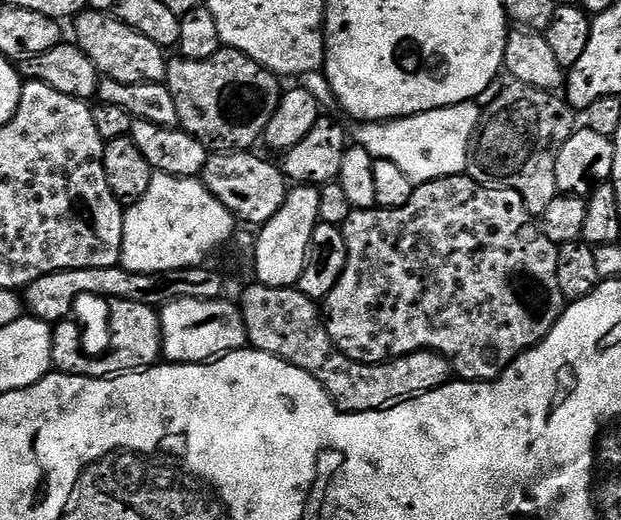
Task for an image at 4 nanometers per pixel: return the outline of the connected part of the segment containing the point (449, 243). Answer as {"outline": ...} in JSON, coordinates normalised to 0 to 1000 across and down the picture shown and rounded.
{"outline":[[[741,331],[721,342],[670,356],[665,377],[659,377],[659,392],[638,404],[567,404],[562,423],[556,423],[549,442],[544,435],[515,427],[510,438],[504,438],[504,454],[498,460],[498,479],[491,485],[491,515],[485,515],[485,538],[478,554],[491,569],[509,577],[519,577],[528,563],[527,583],[519,583],[517,588],[527,637],[533,658],[556,685],[562,685],[562,692],[615,700],[673,673],[697,673],[726,698],[728,713],[744,733],[789,735],[802,727],[804,717],[836,681],[857,673],[907,604],[910,575],[897,546],[899,490],[900,475],[882,462],[873,433],[849,406],[833,369],[805,365],[800,358],[778,358],[752,340],[750,333]]]}

